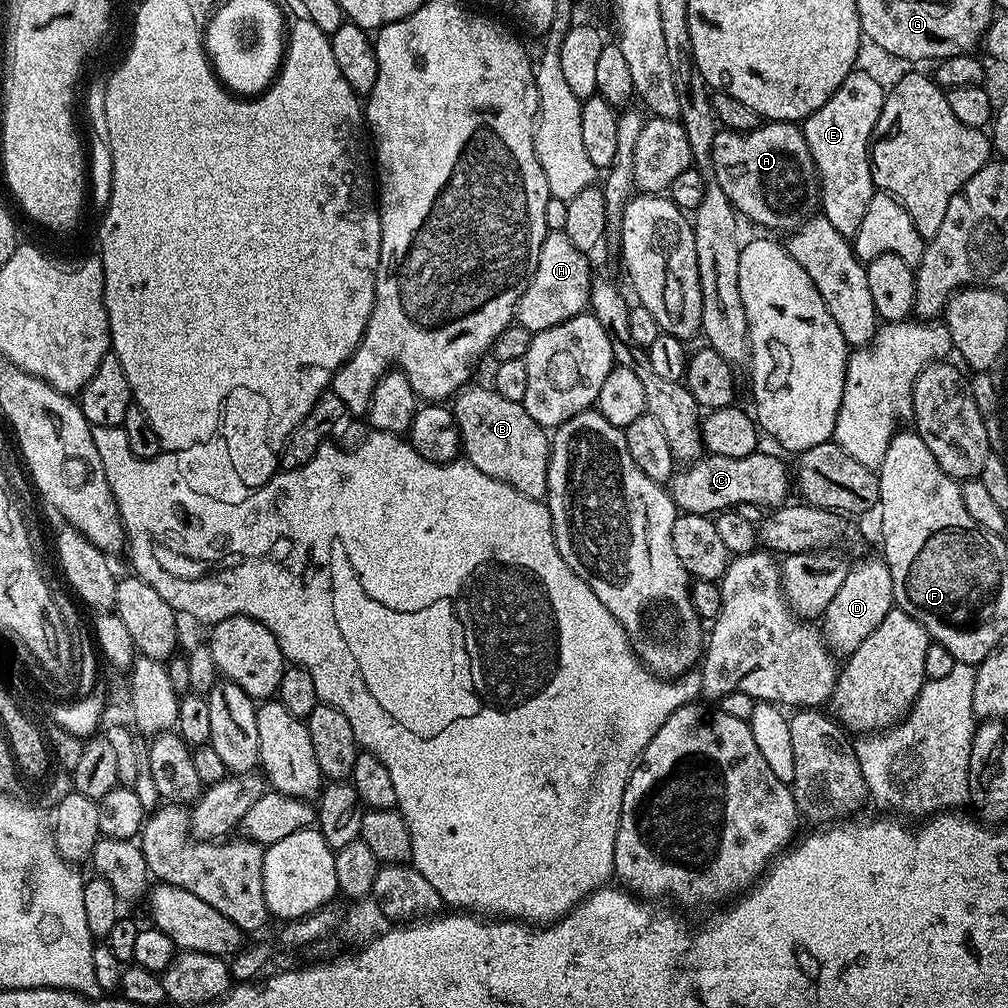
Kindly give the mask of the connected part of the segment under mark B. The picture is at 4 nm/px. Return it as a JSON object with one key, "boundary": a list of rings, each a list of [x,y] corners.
{"boundary":[[[492,386],[472,387],[461,388],[450,404],[452,419],[455,420],[456,428],[460,432],[463,455],[474,466],[478,466],[482,474],[490,474],[490,478],[514,486],[514,490],[526,494],[526,498],[544,500],[548,495],[548,459],[552,449],[549,433],[542,426],[538,426],[538,422],[534,422],[530,414],[526,414],[523,403],[510,402],[510,398],[502,398],[502,394],[498,394]]]}

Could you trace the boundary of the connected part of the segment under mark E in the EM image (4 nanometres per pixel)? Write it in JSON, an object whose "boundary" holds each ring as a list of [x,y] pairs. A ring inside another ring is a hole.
{"boundary":[[[853,70],[830,94],[830,98],[814,114],[803,121],[802,131],[806,138],[806,146],[810,146],[810,154],[814,158],[816,173],[820,175],[820,202],[822,214],[838,230],[838,234],[849,238],[855,236],[862,217],[866,215],[866,206],[870,202],[874,191],[872,182],[872,161],[870,149],[872,146],[872,131],[882,114],[882,106],[886,95],[885,85],[880,85],[868,72]]]}

